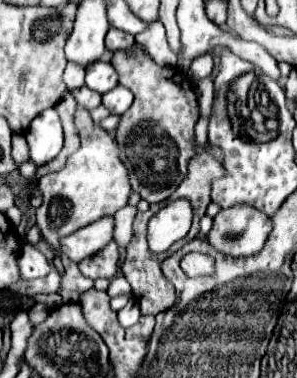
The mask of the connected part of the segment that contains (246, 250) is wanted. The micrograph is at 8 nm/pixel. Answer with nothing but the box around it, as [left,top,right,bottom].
[205,203,271,257]

